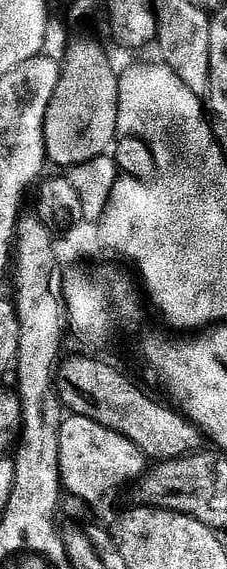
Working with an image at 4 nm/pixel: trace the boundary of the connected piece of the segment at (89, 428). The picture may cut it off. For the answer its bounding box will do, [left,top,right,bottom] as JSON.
[55,414,145,498]

